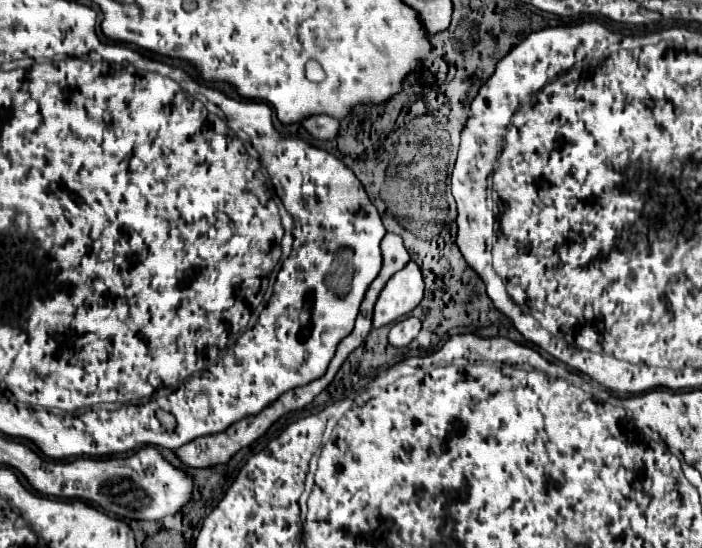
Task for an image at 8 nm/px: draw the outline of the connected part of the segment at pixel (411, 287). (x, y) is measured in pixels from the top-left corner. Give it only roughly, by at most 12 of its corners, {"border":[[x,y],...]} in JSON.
{"border":[[410,261],[390,277],[374,327],[410,315],[424,297],[422,269]]}

